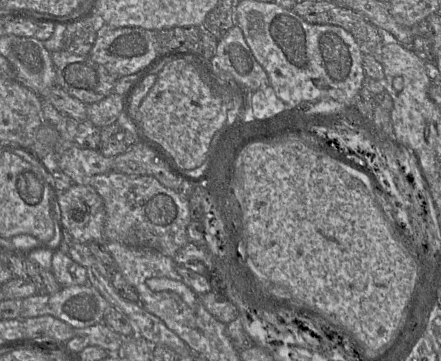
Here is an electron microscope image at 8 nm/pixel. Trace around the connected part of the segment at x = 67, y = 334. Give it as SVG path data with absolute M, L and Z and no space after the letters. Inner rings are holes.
M53 316L23 319L23 338L37 342L63 343L75 336L75 329Z

